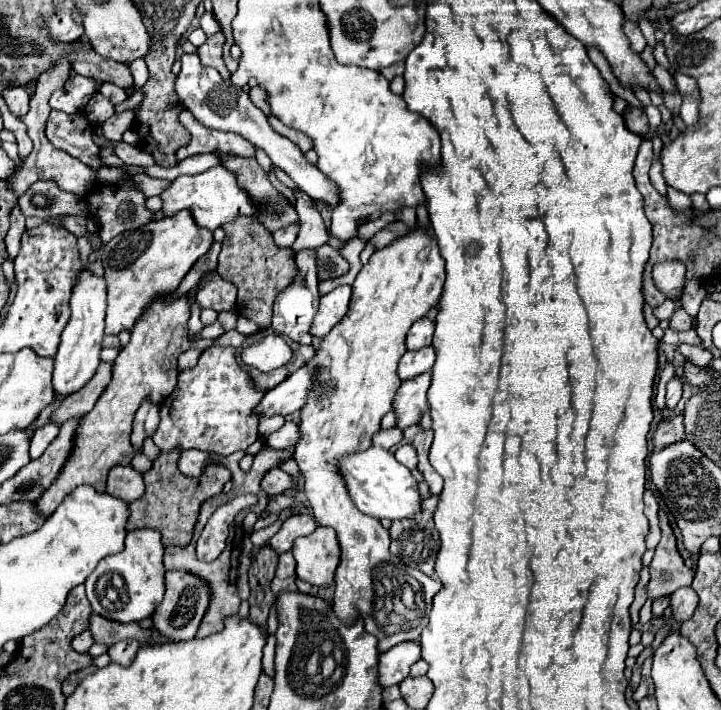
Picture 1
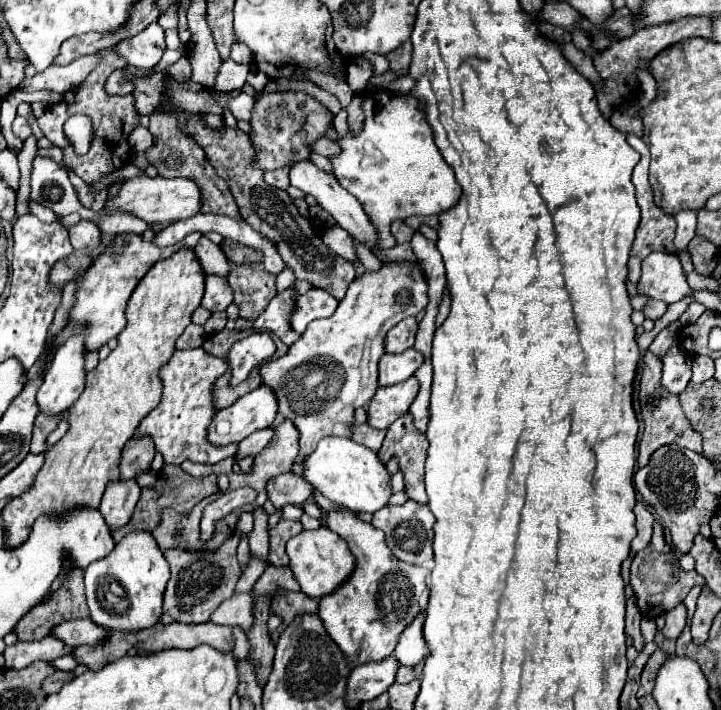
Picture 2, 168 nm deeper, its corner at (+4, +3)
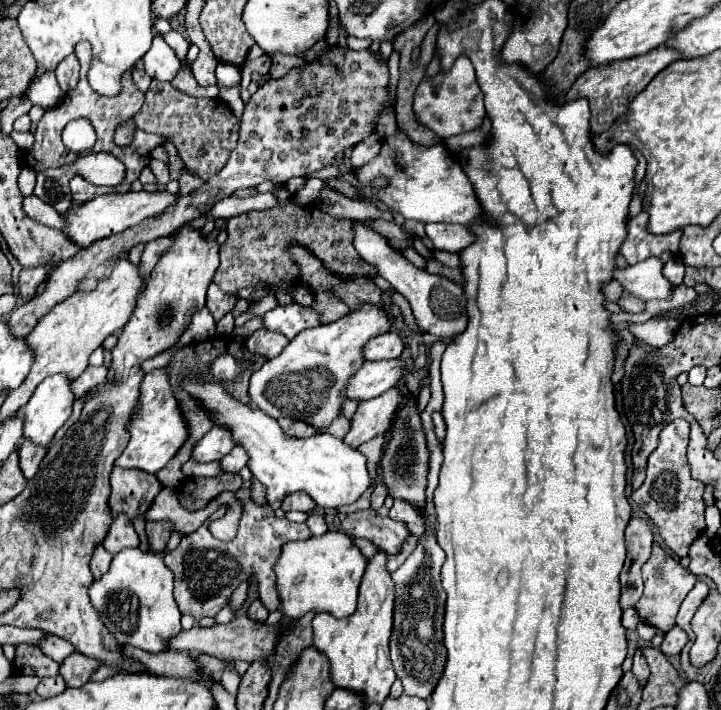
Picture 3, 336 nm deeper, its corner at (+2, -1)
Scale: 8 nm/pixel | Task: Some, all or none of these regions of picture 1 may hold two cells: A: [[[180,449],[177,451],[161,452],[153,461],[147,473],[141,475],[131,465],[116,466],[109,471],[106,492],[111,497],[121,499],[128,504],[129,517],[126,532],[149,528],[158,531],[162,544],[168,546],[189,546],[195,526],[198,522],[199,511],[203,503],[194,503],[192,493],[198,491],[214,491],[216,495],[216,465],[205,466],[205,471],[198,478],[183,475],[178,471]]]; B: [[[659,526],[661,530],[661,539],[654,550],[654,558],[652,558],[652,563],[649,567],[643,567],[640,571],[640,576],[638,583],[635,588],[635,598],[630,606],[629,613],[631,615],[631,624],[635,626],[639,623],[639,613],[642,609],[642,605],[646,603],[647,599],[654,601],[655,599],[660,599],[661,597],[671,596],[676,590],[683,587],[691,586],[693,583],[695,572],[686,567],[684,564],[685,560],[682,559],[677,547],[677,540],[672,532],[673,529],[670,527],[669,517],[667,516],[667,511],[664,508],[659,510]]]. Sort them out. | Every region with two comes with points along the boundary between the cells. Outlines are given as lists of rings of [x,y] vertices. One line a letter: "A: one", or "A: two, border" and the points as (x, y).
A: two, border (143, 475), (143, 494), (128, 504)
B: two, border (649, 567), (649, 580), (646, 585), (646, 596), (648, 598)

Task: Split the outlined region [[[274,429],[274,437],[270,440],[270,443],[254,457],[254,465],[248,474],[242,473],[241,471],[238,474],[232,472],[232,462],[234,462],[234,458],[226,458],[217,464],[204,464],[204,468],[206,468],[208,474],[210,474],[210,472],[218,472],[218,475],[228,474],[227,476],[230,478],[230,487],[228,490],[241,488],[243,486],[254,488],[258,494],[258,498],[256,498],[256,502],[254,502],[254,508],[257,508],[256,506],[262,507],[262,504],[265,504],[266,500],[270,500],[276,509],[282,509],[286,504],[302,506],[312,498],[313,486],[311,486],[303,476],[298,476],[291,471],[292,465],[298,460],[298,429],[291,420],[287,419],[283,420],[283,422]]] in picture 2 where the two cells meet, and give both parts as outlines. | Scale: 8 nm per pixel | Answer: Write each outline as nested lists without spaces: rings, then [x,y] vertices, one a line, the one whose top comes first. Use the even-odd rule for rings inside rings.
[[[285,419],[274,429],[274,437],[270,440],[270,443],[254,457],[254,465],[248,474],[242,473],[241,471],[238,474],[232,472],[232,462],[234,462],[234,458],[226,458],[217,464],[204,464],[204,468],[206,468],[206,472],[208,472],[208,474],[210,474],[210,472],[218,472],[218,475],[228,474],[227,476],[230,478],[230,487],[228,490],[241,488],[243,486],[250,486],[251,488],[254,488],[258,494],[258,498],[256,498],[256,502],[254,502],[254,508],[257,508],[256,506],[262,507],[262,504],[265,504],[266,500],[269,500],[266,491],[266,484],[268,483],[268,480],[271,480],[274,476],[290,472],[292,465],[298,460],[299,433],[296,426],[294,426],[294,423],[292,423],[291,420]]]
[[[292,471],[274,476],[268,480],[266,491],[274,507],[282,509],[286,504],[302,506],[312,498],[311,484]]]

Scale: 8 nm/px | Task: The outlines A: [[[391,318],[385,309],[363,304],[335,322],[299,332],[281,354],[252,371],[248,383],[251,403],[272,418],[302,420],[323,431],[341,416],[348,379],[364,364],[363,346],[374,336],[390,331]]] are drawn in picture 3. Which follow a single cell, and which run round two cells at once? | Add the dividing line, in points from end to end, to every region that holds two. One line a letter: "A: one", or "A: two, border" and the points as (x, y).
A: one

